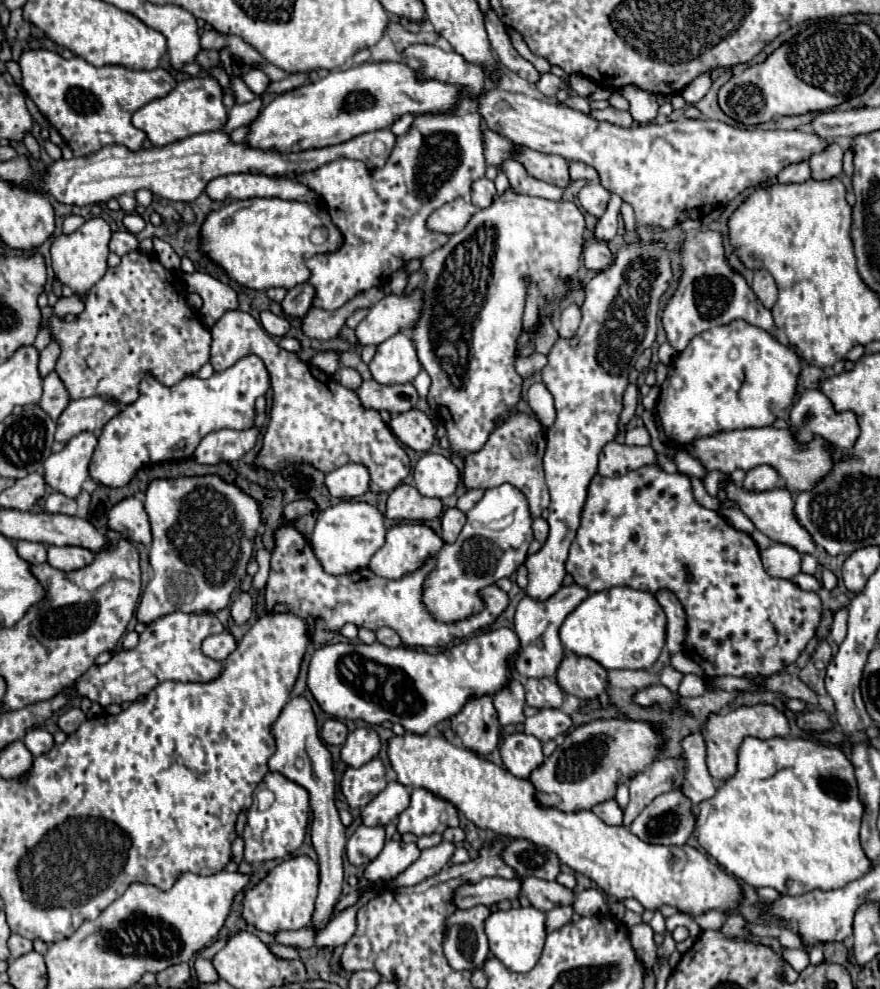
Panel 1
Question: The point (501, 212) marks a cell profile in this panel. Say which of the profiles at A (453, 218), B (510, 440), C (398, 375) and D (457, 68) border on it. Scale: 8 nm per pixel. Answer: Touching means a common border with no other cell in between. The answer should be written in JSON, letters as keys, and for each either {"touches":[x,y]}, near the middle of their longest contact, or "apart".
{"A":{"touches":[465,224]},"B":{"touches":[488,435]},"C":{"touches":[415,349]},"D":{"touches":[436,249]}}

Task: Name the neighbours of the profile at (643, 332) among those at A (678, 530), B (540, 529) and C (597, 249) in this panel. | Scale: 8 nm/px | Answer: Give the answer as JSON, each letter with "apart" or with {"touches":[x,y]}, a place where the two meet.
{"A":{"touches":[579,522]},"B":{"touches":[548,531]},"C":{"touches":[604,267]}}

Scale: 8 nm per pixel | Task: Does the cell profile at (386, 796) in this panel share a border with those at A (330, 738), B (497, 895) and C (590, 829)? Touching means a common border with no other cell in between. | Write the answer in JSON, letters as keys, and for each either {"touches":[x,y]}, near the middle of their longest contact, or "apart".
{"A":"apart","B":"apart","C":{"touches":[403,784]}}

